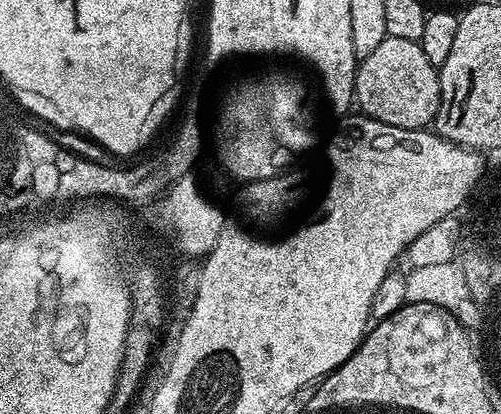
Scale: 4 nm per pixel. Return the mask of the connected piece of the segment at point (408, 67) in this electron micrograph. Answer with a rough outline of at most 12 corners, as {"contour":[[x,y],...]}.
{"contour":[[388,37],[359,60],[359,110],[427,128],[440,73],[419,43]]}

